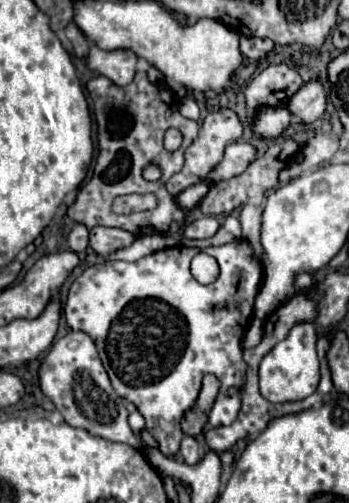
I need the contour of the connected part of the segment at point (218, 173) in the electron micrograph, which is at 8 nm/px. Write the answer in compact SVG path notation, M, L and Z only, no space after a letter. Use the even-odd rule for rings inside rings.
M233 141L225 147L223 161L207 175L207 183L211 185L211 183L217 183L217 181L233 179L233 177L241 175L253 161L255 161L255 147L251 147L247 143ZM239 145L241 145L241 153L239 153ZM243 147L245 147L245 155L243 155Z

